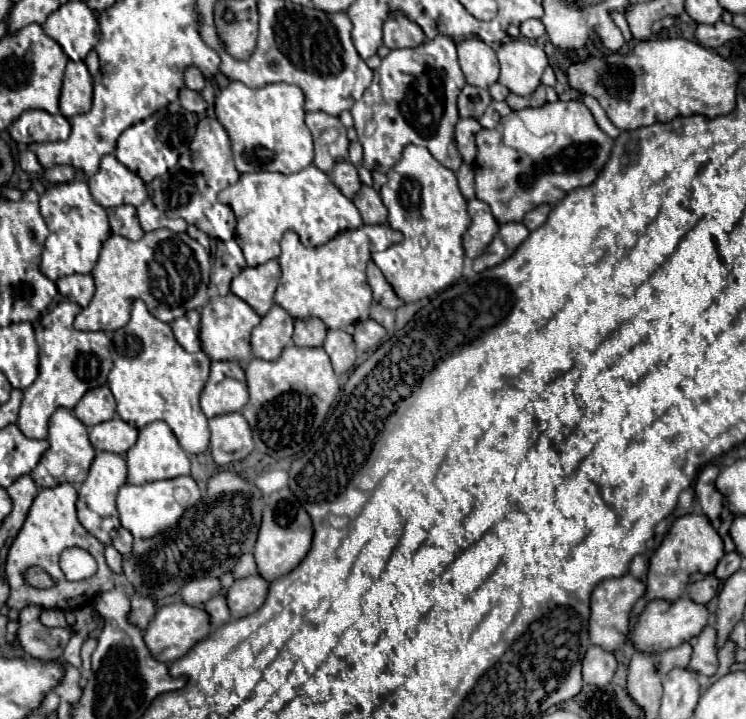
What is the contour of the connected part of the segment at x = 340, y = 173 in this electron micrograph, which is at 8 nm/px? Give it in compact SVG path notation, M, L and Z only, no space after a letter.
M339 161L333 171L329 173L331 181L339 187L339 191L347 197L347 199L353 199L353 195L361 189L361 181L359 181L359 175L357 175L357 167L351 165L349 161Z

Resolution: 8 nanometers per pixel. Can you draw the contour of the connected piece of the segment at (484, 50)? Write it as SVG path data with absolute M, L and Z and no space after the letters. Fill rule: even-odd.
M477 36L457 45L459 65L469 85L489 87L499 79L499 61L495 51Z

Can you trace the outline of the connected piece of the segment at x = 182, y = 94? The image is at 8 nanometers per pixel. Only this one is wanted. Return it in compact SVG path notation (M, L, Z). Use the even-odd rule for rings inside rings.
M183 87L183 89L179 91L179 103L181 103L187 111L197 113L197 115L203 115L205 109L207 109L205 99L203 99L197 91L191 91L191 89L187 89L187 87Z

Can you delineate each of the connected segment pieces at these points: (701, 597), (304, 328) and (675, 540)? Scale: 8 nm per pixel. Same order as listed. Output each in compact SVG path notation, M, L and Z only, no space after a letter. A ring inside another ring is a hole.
M707 575L703 581L689 585L689 599L699 605L707 605L717 595L717 589L719 589L719 581L713 575Z
M297 319L293 343L297 347L321 347L327 335L327 327L319 319Z
M683 515L683 517L679 517L649 561L645 599L647 601L653 601L653 599L677 601L679 595L685 593L685 585L689 583L691 573L695 573L695 571L699 571L703 575L713 573L715 565L719 563L719 559L723 555L725 555L723 553L723 541L717 535L717 531L711 527L711 523L707 523L705 515Z

